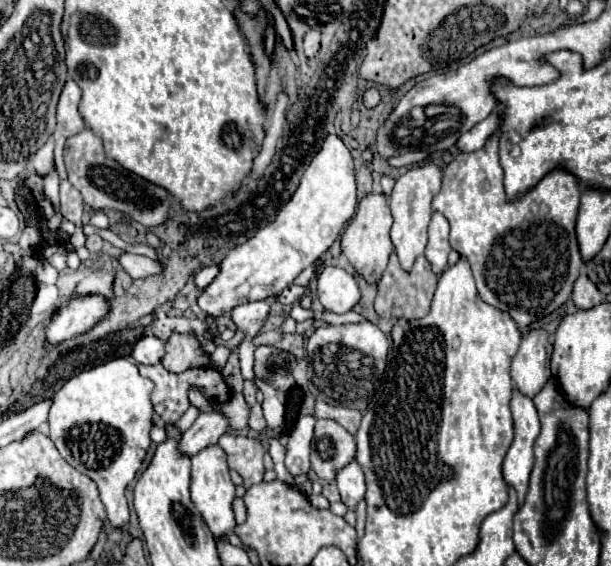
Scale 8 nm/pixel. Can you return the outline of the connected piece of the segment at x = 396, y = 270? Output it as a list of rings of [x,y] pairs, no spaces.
[[[391,255],[389,265],[387,265],[379,285],[377,285],[375,311],[379,313],[379,317],[385,317],[385,319],[399,319],[399,317],[421,319],[431,309],[431,299],[433,299],[435,287],[437,287],[437,275],[433,275],[433,271],[429,267],[429,261],[423,255],[415,261],[411,273],[401,271],[401,267],[397,263],[397,255]]]

